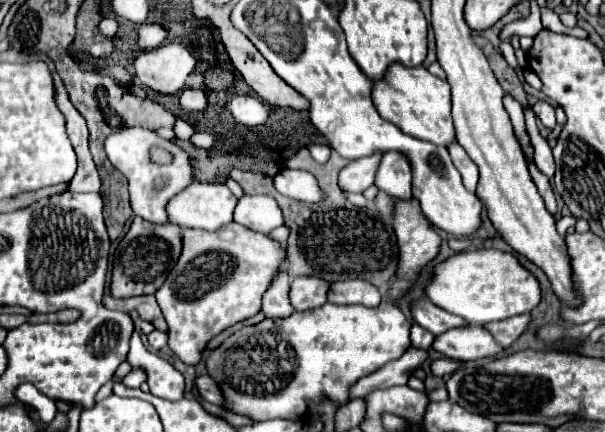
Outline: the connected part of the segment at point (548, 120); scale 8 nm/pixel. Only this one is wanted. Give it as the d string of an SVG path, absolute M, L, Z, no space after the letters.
M537 101L533 105L533 111L535 111L535 115L541 119L541 123L545 127L549 127L549 129L555 127L555 107L553 105L549 105L545 101Z

